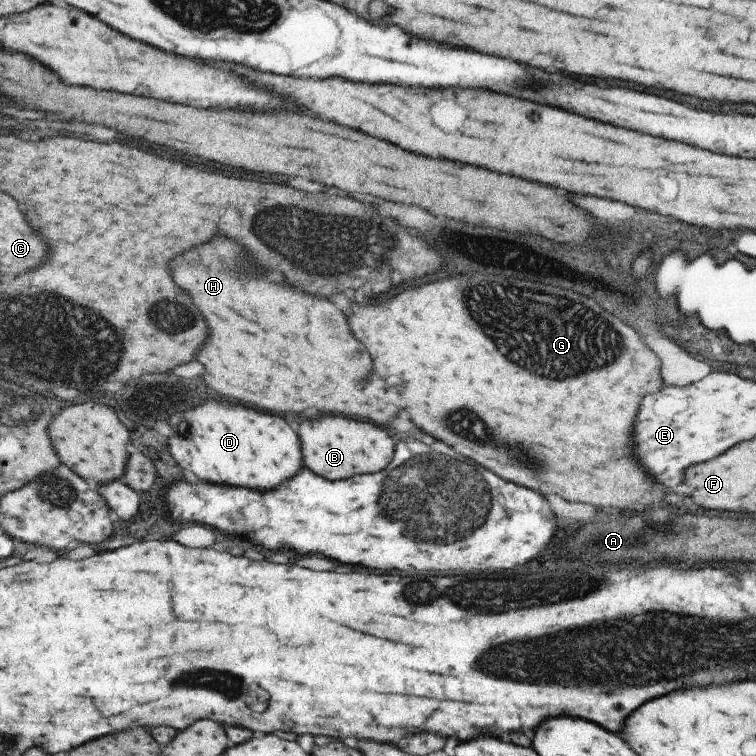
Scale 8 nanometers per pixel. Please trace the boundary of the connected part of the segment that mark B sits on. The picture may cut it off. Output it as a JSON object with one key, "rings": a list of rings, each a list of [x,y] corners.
{"rings":[[[321,416],[321,420],[301,422],[299,440],[303,450],[303,466],[327,480],[377,472],[385,468],[393,456],[393,442],[385,434],[385,430],[369,422],[357,422],[343,416]]]}

